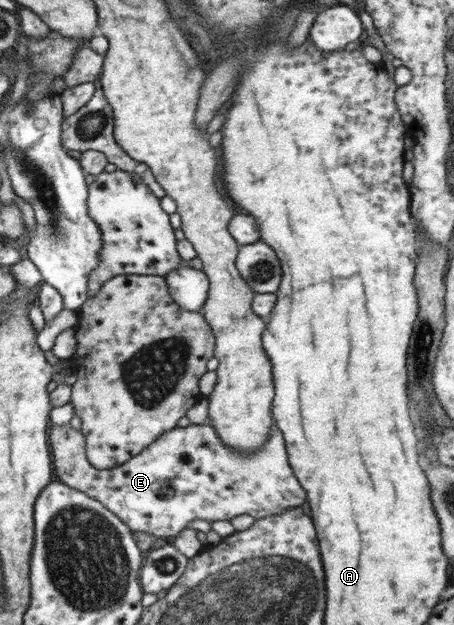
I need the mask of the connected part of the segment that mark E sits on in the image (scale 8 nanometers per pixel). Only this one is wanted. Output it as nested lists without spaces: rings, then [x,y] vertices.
[[[192,424],[177,427],[163,433],[153,444],[131,458],[130,461],[112,469],[99,470],[86,454],[86,435],[71,425],[56,426],[50,432],[57,478],[75,490],[85,491],[91,498],[98,499],[107,506],[107,510],[116,515],[131,530],[147,532],[159,538],[177,536],[193,520],[231,520],[241,514],[249,514],[255,519],[281,514],[283,511],[300,507],[306,501],[306,492],[294,475],[288,461],[283,435],[273,426],[268,439],[254,452],[243,453],[224,445],[216,430],[209,424]]]

